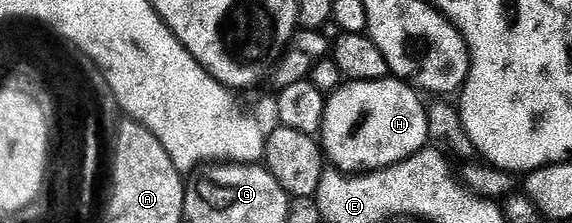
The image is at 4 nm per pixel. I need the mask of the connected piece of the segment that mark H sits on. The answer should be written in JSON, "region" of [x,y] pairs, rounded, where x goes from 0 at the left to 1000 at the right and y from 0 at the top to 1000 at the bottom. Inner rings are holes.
{"region":[[[685,345],[654,372],[598,368],[568,453],[558,637],[570,717],[598,776],[643,776],[745,673],[748,493],[734,439],[715,377]]]}

